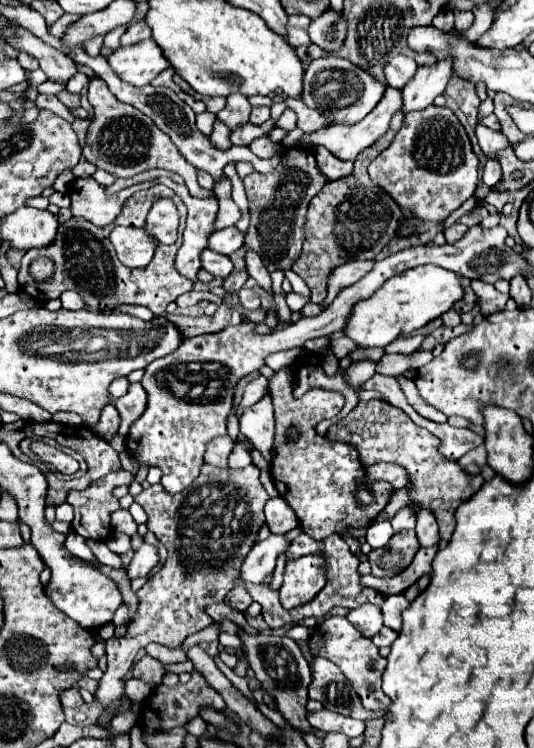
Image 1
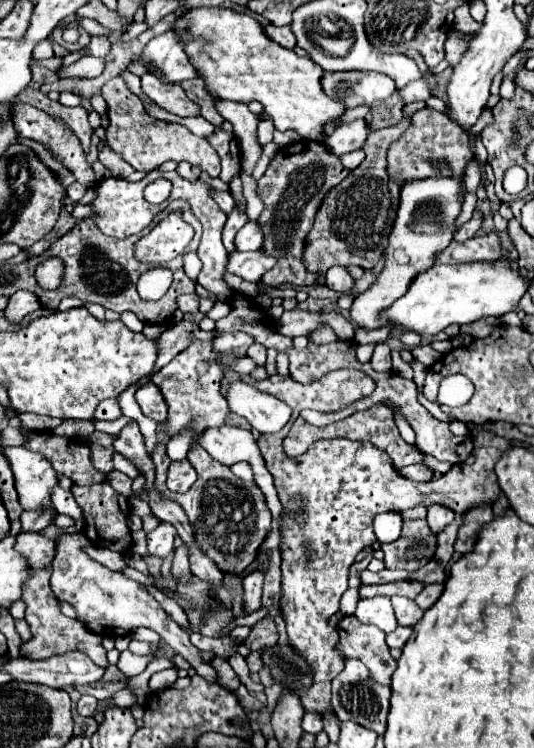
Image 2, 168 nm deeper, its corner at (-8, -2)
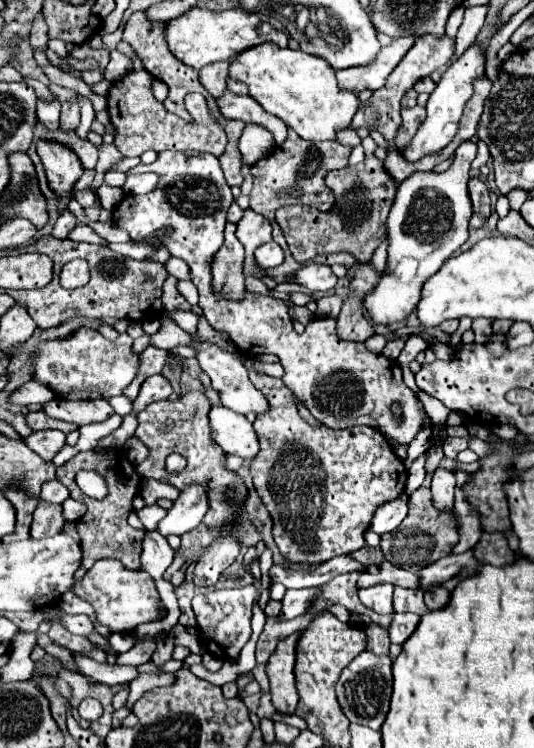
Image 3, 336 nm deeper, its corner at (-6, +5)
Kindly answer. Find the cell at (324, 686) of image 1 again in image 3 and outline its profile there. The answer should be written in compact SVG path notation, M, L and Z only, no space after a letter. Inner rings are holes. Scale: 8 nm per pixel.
M360 652L340 674L336 684L336 696L346 718L356 724L380 730L390 704L392 694L392 660L388 656L376 656L372 652Z

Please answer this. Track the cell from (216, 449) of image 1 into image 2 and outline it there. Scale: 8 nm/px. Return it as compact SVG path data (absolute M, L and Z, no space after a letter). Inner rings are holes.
M222 425L222 427L208 427L202 435L200 435L200 441L198 441L216 461L224 463L224 465L234 465L238 461L246 461L250 463L253 468L254 481L260 487L265 496L266 503L268 503L268 509L272 511L272 517L274 521L282 521L282 505L278 501L278 495L276 489L274 489L274 483L272 483L272 475L268 473L266 465L264 465L264 457L258 449L258 443L256 439L252 437L252 433L248 429L238 429L238 427L232 427L232 425Z

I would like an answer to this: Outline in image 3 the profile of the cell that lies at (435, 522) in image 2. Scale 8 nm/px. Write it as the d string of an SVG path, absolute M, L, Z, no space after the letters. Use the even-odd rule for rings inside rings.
M438 468L434 472L432 478L432 504L438 510L450 510L454 506L454 488L456 488L456 480L454 474L448 470Z

